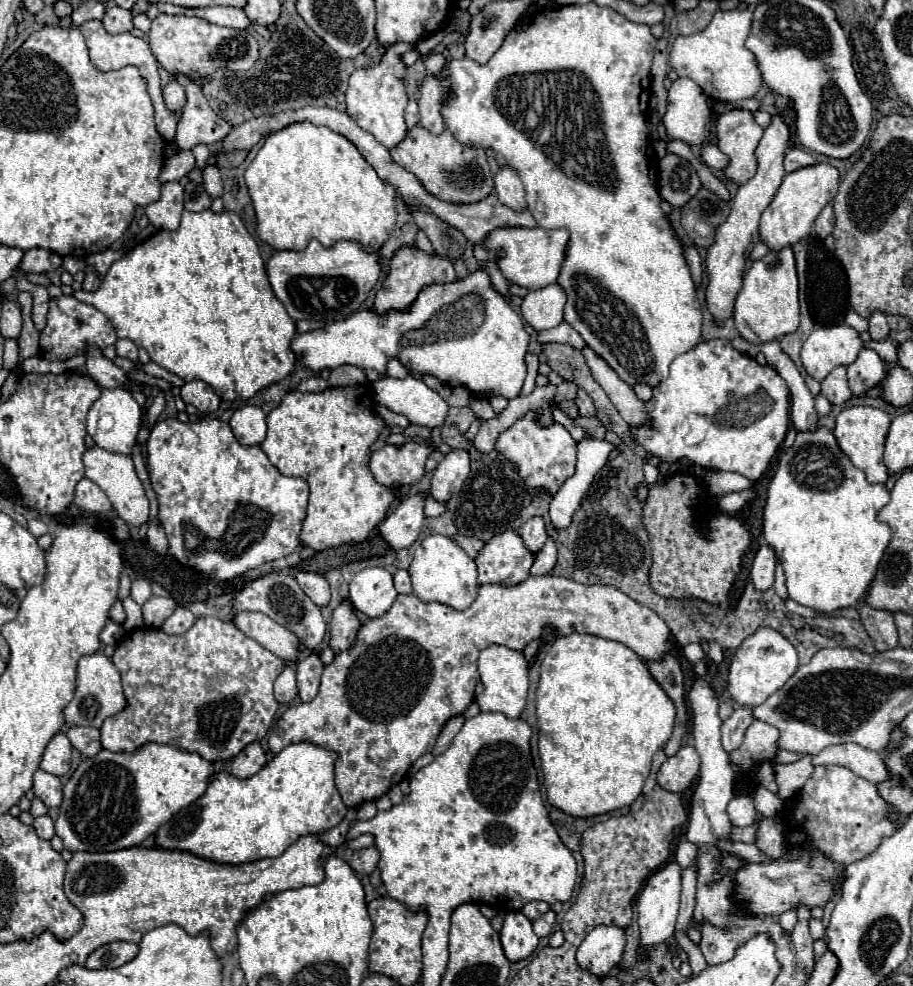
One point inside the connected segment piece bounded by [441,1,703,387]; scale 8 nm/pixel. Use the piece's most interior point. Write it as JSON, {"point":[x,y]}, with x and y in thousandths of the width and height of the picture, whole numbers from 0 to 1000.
{"point":[637,72]}

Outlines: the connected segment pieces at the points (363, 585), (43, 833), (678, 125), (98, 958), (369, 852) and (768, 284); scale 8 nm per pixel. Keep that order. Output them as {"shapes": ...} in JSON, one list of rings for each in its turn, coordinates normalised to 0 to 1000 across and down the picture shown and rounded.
{"shapes":[[[[419,575],[398,577],[387,585],[382,597],[382,608],[387,610],[389,618],[400,622],[402,626],[422,624],[435,605],[430,585]]],[[[54,827],[41,829],[38,835],[36,835],[36,841],[38,841],[38,845],[41,845],[45,851],[49,851],[49,853],[56,853],[58,847],[60,847],[60,843],[58,843],[58,833],[56,833]]],[[[742,78],[733,90],[731,115],[726,119],[731,137],[752,147],[768,147],[774,139],[779,111],[770,90],[755,78]]],[[[124,954],[108,962],[104,962],[97,971],[93,981],[95,983],[126,983],[137,977],[141,977],[152,967],[152,960],[148,956],[139,954]]],[[[404,859],[404,861],[393,861],[384,869],[384,879],[393,885],[406,885],[415,875],[415,865]]],[[[860,251],[853,257],[844,255],[836,263],[823,267],[823,273],[814,281],[814,291],[807,299],[803,322],[809,340],[829,350],[849,346],[875,332],[873,273],[866,251]]]]}

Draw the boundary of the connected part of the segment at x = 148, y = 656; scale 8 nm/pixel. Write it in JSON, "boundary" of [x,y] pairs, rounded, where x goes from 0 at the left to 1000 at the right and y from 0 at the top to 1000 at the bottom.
{"boundary":[[[218,626],[214,634],[198,644],[181,644],[176,638],[143,640],[122,666],[133,683],[139,715],[111,735],[111,758],[117,762],[146,762],[157,754],[183,754],[203,762],[214,762],[229,772],[249,772],[273,754],[286,752],[306,719],[299,703],[301,689],[312,678],[312,670],[264,642],[255,632],[238,626]]]}

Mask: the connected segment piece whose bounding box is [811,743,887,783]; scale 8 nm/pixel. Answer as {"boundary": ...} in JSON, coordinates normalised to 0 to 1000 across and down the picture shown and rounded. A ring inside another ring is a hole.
{"boundary":[[[926,754],[919,758],[906,758],[899,764],[890,766],[888,774],[893,778],[895,776],[921,776],[954,794],[967,792],[972,788],[965,764],[943,760],[941,756],[934,756],[934,754]]]}

